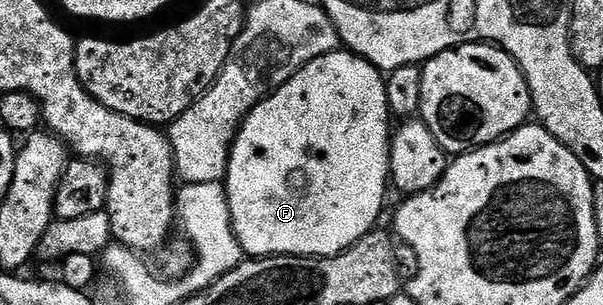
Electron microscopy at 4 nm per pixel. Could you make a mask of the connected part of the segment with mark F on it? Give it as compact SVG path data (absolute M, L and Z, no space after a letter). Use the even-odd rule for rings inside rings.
M335 51L323 57L312 59L312 63L308 63L300 71L296 71L296 75L289 77L280 88L275 89L270 96L259 101L256 108L242 122L238 130L238 135L234 138L233 145L230 146L230 166L226 172L226 180L224 182L226 194L228 195L228 203L230 204L232 227L234 228L234 234L240 243L243 254L250 259L257 259L259 257L334 257L337 253L342 253L345 249L350 249L361 237L371 232L377 226L374 224L377 223L378 216L382 213L382 204L386 201L386 185L388 189L388 182L390 181L390 138L392 136L392 124L390 125L390 121L392 122L392 114L388 107L388 95L386 94L386 83L383 74L375 65L371 65L369 61L365 61L357 53L351 53L349 51Z

